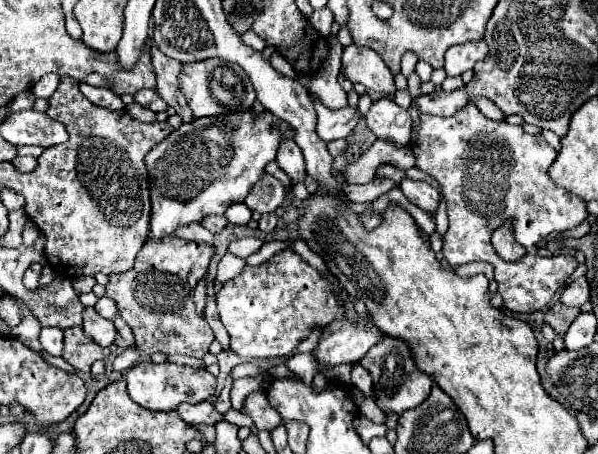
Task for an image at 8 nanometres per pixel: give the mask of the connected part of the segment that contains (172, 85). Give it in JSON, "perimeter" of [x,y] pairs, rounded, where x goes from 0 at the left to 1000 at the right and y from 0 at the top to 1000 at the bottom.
{"perimeter":[[[254,97],[254,141],[258,141],[258,159],[264,167],[264,194],[261,203],[271,211],[271,220],[288,233],[294,242],[294,251],[304,260],[308,273],[321,269],[324,264],[324,251],[301,198],[301,185],[298,185],[298,159],[301,159],[301,145],[294,132],[284,132],[278,128],[264,106],[261,97]]]}

